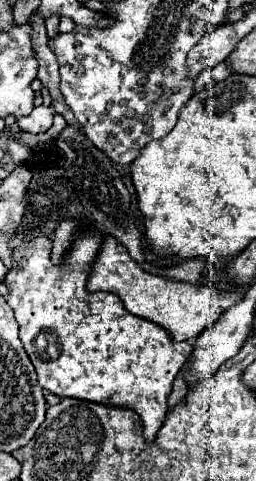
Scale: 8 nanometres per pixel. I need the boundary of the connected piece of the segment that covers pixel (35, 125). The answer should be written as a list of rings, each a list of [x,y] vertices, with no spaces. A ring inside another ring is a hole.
[[[35,107],[31,111],[31,115],[23,117],[17,121],[21,131],[29,131],[29,133],[45,133],[51,125],[53,125],[53,117],[55,117],[55,109],[53,107]]]

